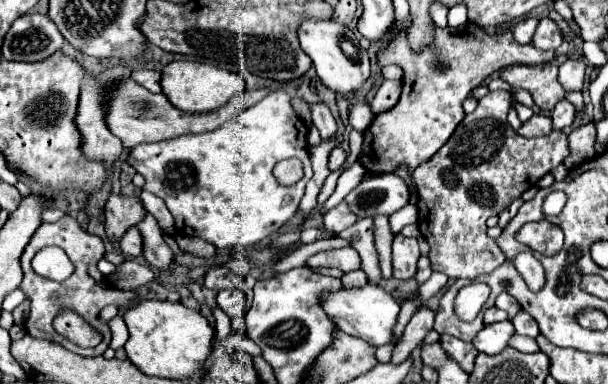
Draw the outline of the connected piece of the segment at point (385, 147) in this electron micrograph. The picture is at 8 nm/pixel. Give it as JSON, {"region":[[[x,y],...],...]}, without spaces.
{"region":[[[468,23],[468,31],[435,26],[433,47],[422,49],[422,53],[412,53],[408,47],[408,29],[402,29],[378,53],[380,67],[398,65],[404,71],[404,77],[400,101],[392,109],[376,115],[372,125],[364,131],[364,143],[374,157],[368,159],[372,163],[372,169],[368,169],[372,171],[370,175],[392,173],[398,167],[406,167],[412,175],[420,163],[428,161],[450,139],[456,125],[464,119],[462,101],[488,75],[510,65],[538,65],[550,63],[552,59],[554,51],[538,51],[532,49],[532,45],[516,43],[510,29],[488,33],[472,23]]]}

